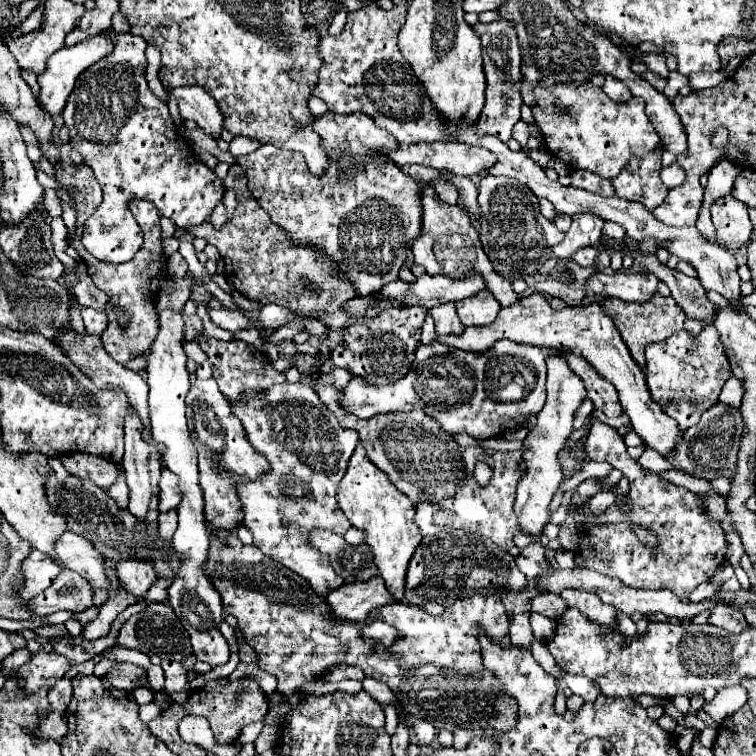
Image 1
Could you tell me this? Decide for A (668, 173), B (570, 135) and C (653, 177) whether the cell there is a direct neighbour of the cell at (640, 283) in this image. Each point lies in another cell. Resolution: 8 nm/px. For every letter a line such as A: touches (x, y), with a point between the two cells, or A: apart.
A: apart
B: apart
C: apart

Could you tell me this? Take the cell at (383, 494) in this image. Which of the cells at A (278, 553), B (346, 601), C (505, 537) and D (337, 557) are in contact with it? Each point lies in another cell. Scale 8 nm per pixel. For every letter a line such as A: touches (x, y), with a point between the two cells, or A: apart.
A: touches (339, 485)
B: touches (387, 587)
C: touches (415, 523)
D: touches (372, 558)

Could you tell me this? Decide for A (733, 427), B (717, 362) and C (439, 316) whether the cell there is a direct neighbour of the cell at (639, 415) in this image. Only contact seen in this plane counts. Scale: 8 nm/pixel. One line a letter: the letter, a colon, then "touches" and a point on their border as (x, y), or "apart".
A: touches (675, 445)
B: touches (659, 404)
C: touches (452, 335)

